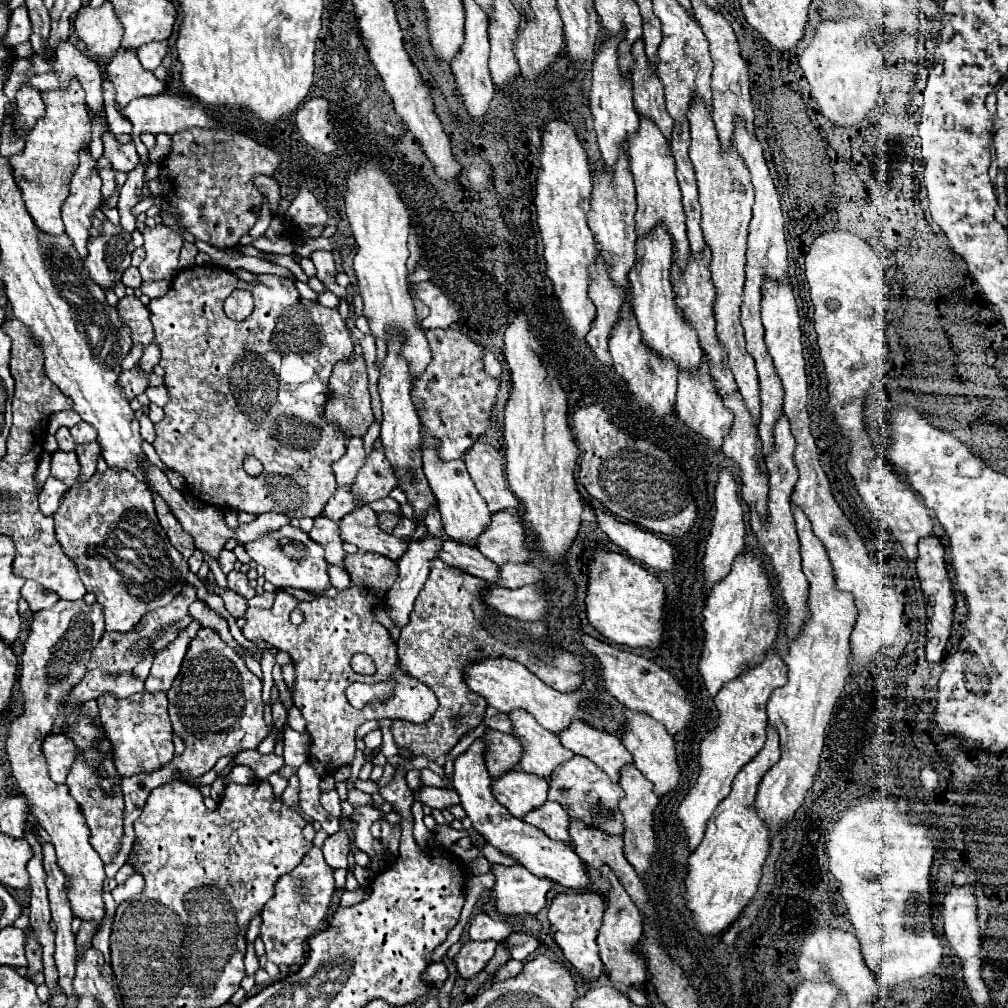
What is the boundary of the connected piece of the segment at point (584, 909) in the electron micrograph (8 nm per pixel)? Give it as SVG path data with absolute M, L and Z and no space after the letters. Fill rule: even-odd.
M562 893L558 895L550 909L548 909L548 921L556 929L556 943L564 953L564 959L574 967L574 971L580 975L584 983L596 983L598 977L602 975L604 967L598 957L598 947L596 947L596 937L598 929L602 925L602 915L604 915L604 899L596 893Z

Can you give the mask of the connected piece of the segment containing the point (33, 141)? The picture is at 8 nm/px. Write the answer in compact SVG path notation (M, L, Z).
M72 77L66 89L50 89L42 93L46 115L38 119L34 129L26 137L26 145L20 153L10 157L10 163L20 175L18 187L26 201L26 209L40 227L40 231L50 235L64 233L64 223L60 217L60 207L68 197L68 183L78 167L78 153L84 143L90 141L90 117L84 101L84 89L78 79Z

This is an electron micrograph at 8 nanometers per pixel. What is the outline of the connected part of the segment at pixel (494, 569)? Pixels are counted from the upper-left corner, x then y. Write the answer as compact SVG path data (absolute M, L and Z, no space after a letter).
M446 539L440 559L444 563L448 563L456 569L462 569L474 577L480 577L488 583L496 583L496 579L500 579L498 565L492 563L488 557L484 557L476 547L466 547L466 545Z

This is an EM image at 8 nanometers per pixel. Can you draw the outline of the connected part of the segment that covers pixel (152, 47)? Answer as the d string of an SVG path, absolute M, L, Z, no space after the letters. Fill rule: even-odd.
M162 41L162 43L148 43L148 45L142 45L136 53L138 53L138 59L142 61L142 65L148 71L154 71L156 67L162 65L162 59L168 53L168 43L166 41Z

